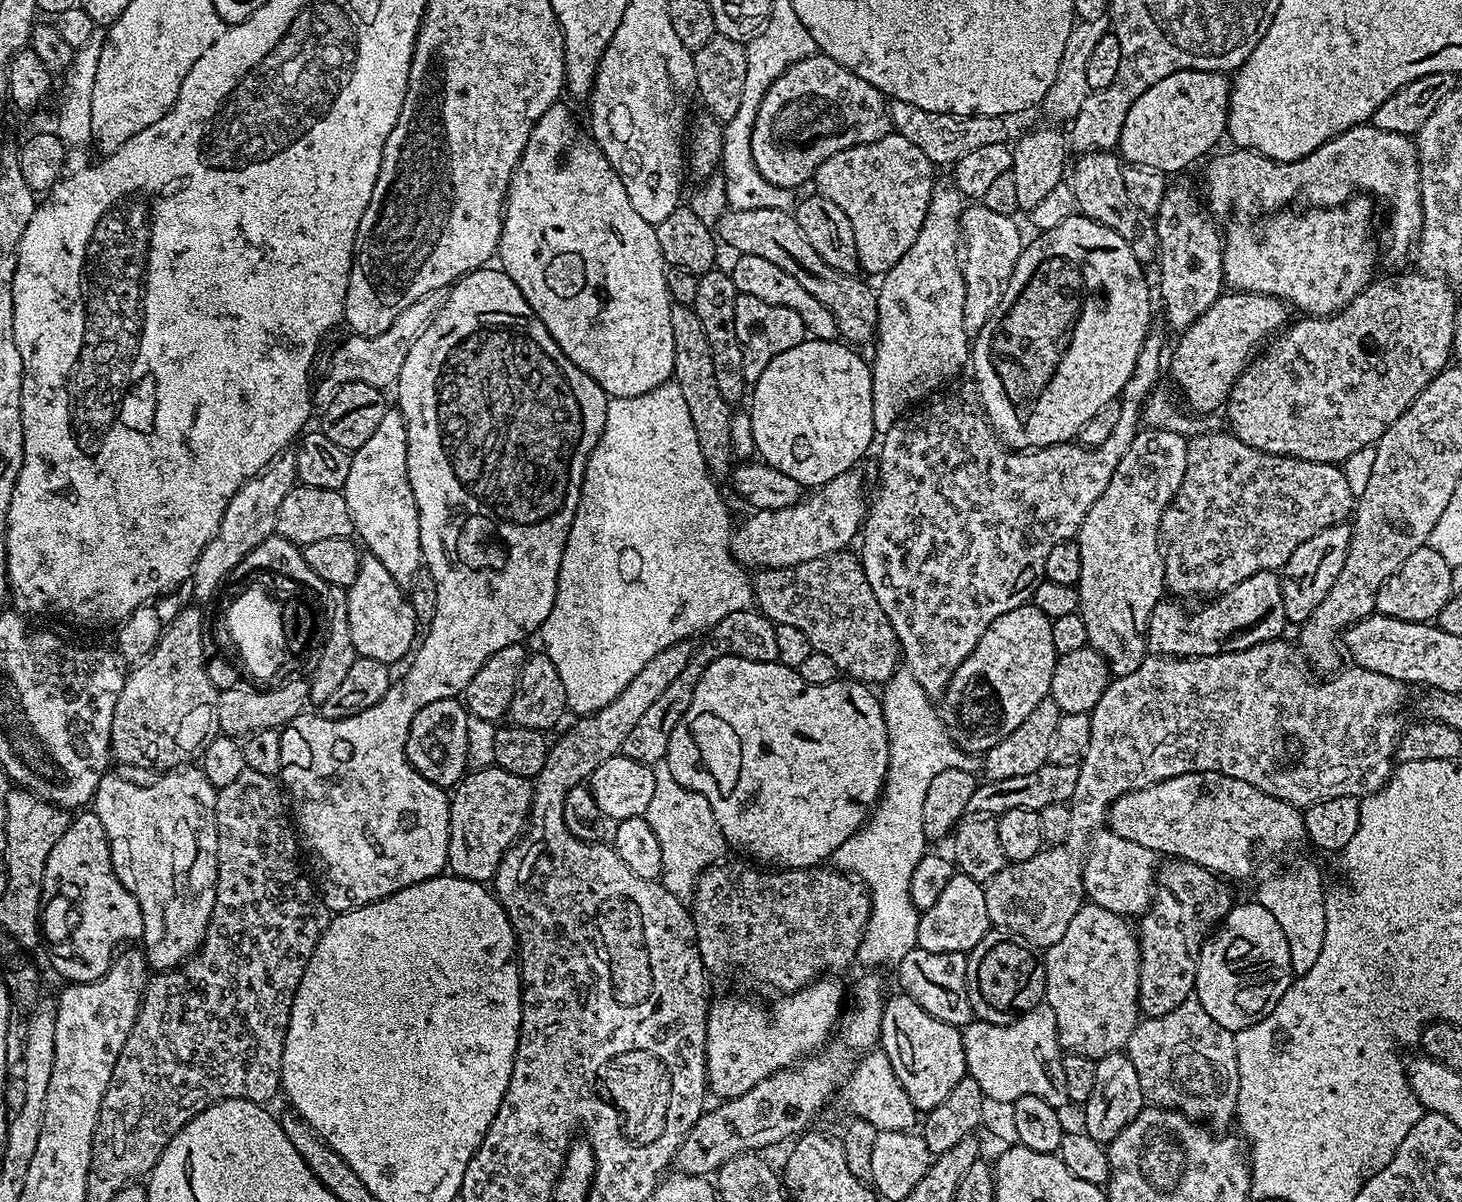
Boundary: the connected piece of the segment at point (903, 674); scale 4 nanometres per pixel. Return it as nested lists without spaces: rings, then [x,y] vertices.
[[[897,670],[892,679],[883,685],[882,703],[890,746],[890,762],[884,779],[884,791],[864,825],[853,836],[846,838],[846,842],[842,842],[842,846],[838,846],[834,854],[835,867],[862,881],[872,896],[872,913],[858,953],[859,963],[864,963],[868,967],[865,969],[868,970],[880,970],[883,964],[899,965],[900,960],[906,958],[912,948],[917,947],[920,911],[910,898],[910,876],[914,874],[914,866],[918,866],[926,851],[926,841],[922,834],[922,806],[926,803],[926,789],[931,780],[942,774],[942,770],[966,770],[976,774],[982,768],[979,755],[962,751],[952,741],[937,705],[936,708],[932,705],[935,704],[933,697],[928,696],[926,690],[922,690],[922,686],[918,686],[918,682],[914,682],[914,678],[906,670]]]

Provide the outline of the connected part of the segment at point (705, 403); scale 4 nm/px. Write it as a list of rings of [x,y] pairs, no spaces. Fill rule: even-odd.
[[[677,304],[670,314],[670,326],[674,330],[674,383],[682,390],[686,406],[690,406],[690,422],[698,434],[698,446],[702,446],[702,458],[713,477],[727,477],[734,468],[730,422],[733,409],[718,394],[718,382],[714,378],[714,354],[710,354],[710,338],[698,318],[695,307]]]

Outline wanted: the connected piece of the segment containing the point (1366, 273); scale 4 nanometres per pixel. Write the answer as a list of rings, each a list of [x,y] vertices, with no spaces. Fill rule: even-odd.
[[[1356,194],[1344,201],[1343,204],[1335,208],[1318,208],[1315,206],[1305,207],[1305,212],[1288,212],[1289,210],[1280,210],[1272,216],[1260,229],[1255,232],[1248,224],[1236,224],[1229,232],[1225,231],[1222,236],[1222,247],[1224,249],[1224,284],[1229,289],[1238,292],[1253,292],[1254,294],[1266,294],[1284,301],[1285,304],[1293,309],[1301,308],[1301,313],[1309,317],[1333,316],[1335,312],[1344,309],[1351,300],[1358,298],[1367,284],[1372,283],[1374,273],[1372,267],[1376,264],[1376,244],[1372,241],[1372,203],[1373,197],[1368,194]]]

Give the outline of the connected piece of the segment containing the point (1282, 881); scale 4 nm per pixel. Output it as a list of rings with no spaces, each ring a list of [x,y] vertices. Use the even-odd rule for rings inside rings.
[[[1310,861],[1292,864],[1277,876],[1264,880],[1256,888],[1255,903],[1266,906],[1274,914],[1282,934],[1286,934],[1286,946],[1290,946],[1290,966],[1296,976],[1304,976],[1306,970],[1322,956],[1322,938],[1326,938],[1326,883],[1320,877],[1320,868]]]

